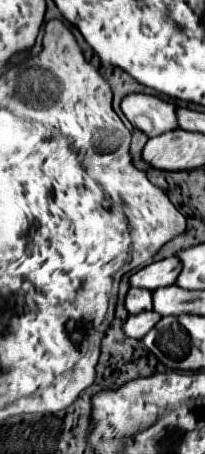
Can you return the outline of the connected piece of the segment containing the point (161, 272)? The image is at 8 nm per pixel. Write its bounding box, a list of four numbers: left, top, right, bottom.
[129,257,181,291]

